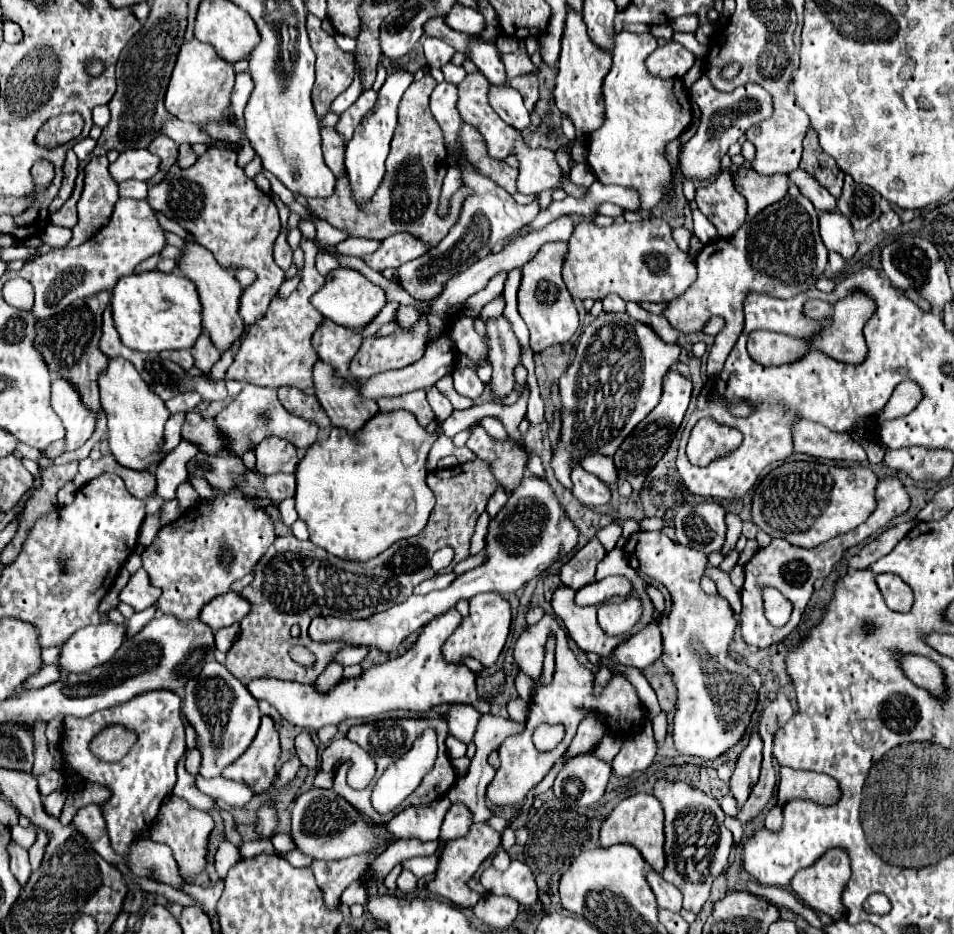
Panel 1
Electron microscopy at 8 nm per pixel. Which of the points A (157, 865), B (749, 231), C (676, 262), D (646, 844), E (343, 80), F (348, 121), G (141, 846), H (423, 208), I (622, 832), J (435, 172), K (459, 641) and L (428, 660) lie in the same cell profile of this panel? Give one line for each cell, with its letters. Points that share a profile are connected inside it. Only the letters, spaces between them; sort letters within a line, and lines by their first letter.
A G
B
C
D I
E
F
H J
K
L

